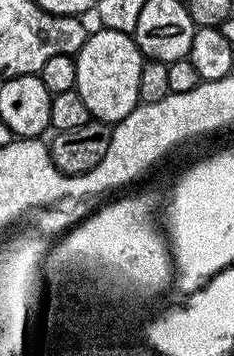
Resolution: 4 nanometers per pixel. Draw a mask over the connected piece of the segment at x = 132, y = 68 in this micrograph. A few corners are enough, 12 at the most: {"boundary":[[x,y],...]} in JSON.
{"boundary":[[93,31],[75,55],[93,120],[115,126],[140,103],[146,58],[129,33]]}

